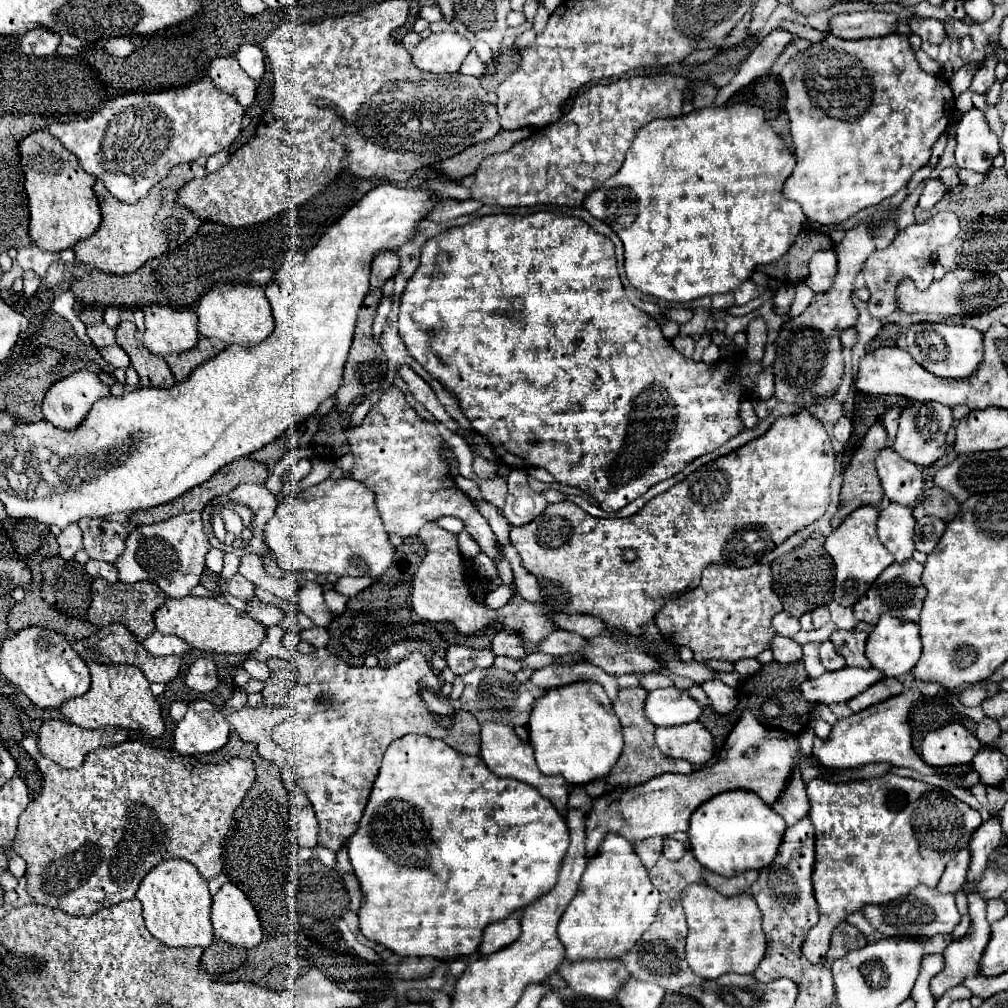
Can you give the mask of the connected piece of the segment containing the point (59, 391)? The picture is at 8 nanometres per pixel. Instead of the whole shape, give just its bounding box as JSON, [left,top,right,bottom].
[42,370,110,430]

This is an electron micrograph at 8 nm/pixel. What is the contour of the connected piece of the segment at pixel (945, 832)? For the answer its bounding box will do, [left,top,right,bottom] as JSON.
[802,774,982,964]

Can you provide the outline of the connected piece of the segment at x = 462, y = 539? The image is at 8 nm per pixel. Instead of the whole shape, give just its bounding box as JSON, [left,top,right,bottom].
[458,530,480,560]

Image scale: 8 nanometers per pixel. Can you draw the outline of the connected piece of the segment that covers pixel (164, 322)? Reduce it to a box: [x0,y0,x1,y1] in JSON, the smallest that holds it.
[144,304,198,356]

